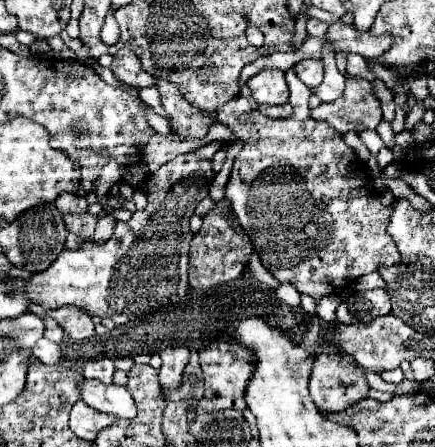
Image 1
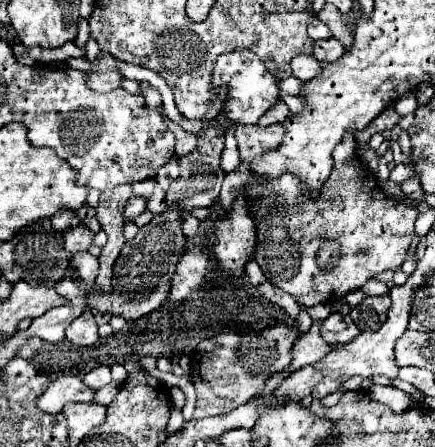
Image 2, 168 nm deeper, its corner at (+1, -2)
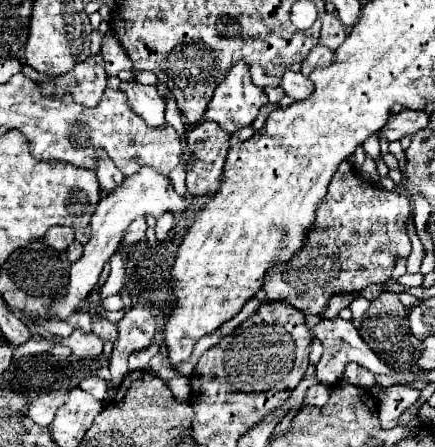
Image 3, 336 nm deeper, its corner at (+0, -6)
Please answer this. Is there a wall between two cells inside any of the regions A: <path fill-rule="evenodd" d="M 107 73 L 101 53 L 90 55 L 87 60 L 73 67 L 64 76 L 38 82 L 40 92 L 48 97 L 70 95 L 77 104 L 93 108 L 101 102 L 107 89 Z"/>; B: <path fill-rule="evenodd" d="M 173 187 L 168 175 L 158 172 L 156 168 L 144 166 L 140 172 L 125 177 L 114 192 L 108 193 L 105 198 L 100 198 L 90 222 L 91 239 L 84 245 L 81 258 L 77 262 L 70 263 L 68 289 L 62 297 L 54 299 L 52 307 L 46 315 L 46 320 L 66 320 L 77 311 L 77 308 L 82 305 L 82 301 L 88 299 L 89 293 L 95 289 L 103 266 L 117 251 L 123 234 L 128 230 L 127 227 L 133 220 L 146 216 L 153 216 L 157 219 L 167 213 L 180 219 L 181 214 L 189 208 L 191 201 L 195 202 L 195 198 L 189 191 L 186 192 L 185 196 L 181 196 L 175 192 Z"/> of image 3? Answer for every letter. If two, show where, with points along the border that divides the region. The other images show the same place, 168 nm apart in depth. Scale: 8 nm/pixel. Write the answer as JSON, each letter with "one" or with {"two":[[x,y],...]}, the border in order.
{"A":"one","B":"one"}

